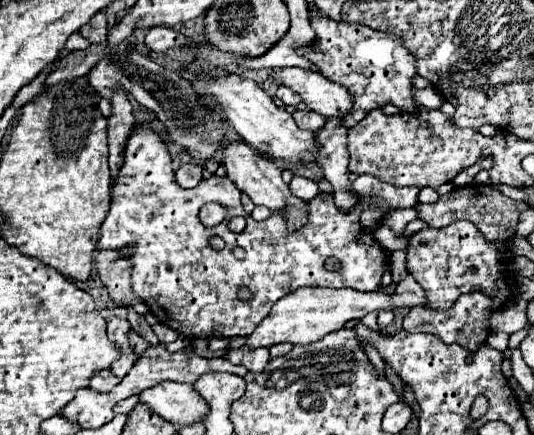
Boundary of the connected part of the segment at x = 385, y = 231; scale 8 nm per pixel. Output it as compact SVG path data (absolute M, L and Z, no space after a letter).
M383 224L383 226L379 226L375 230L375 240L385 250L391 250L391 252L395 252L395 250L407 250L407 244L409 244L409 236L405 236L405 234L397 236L387 224Z

